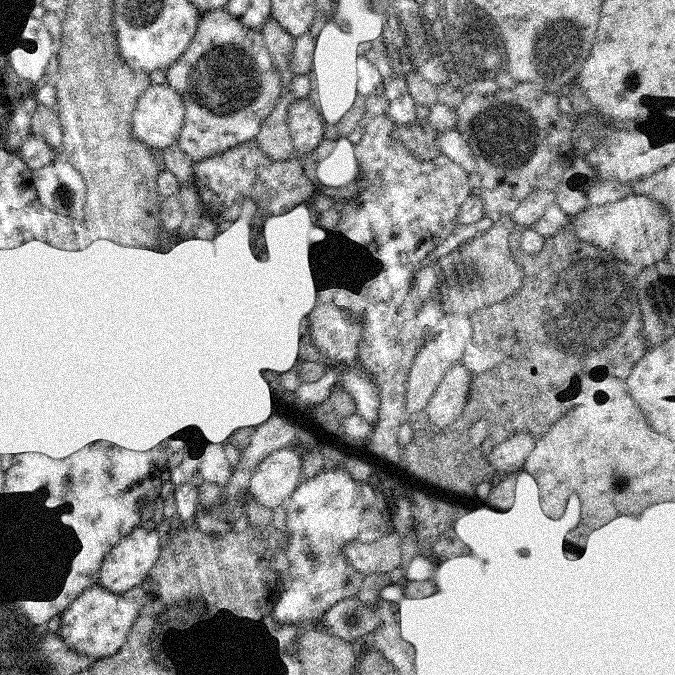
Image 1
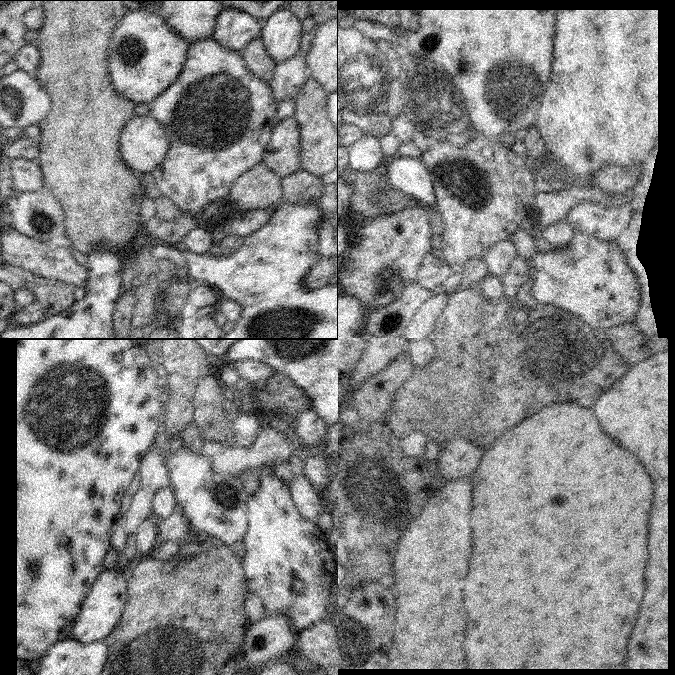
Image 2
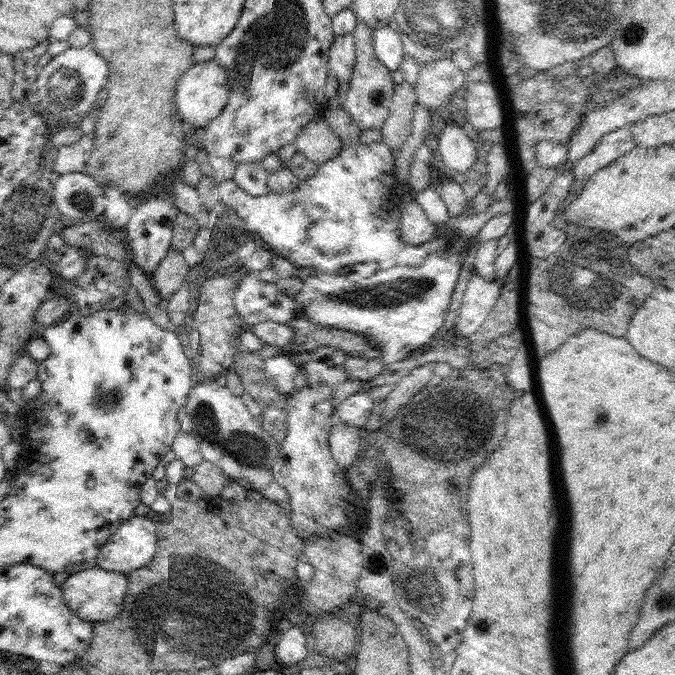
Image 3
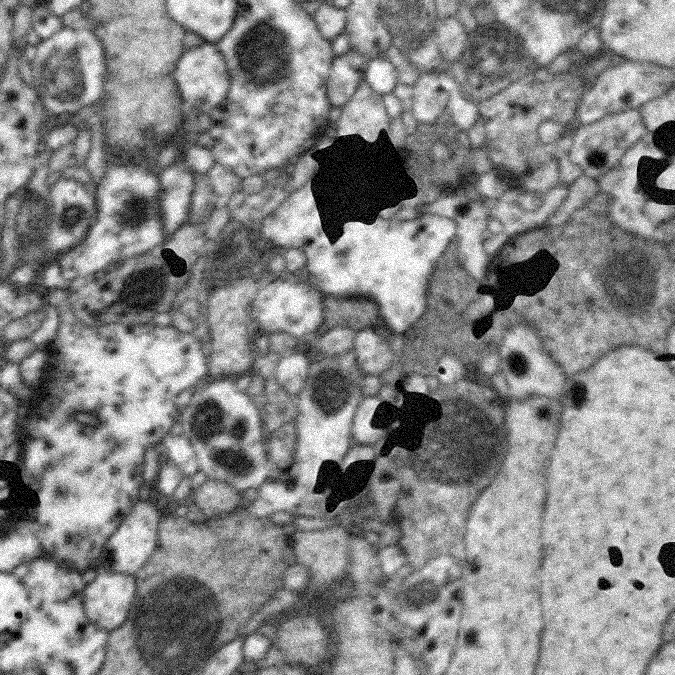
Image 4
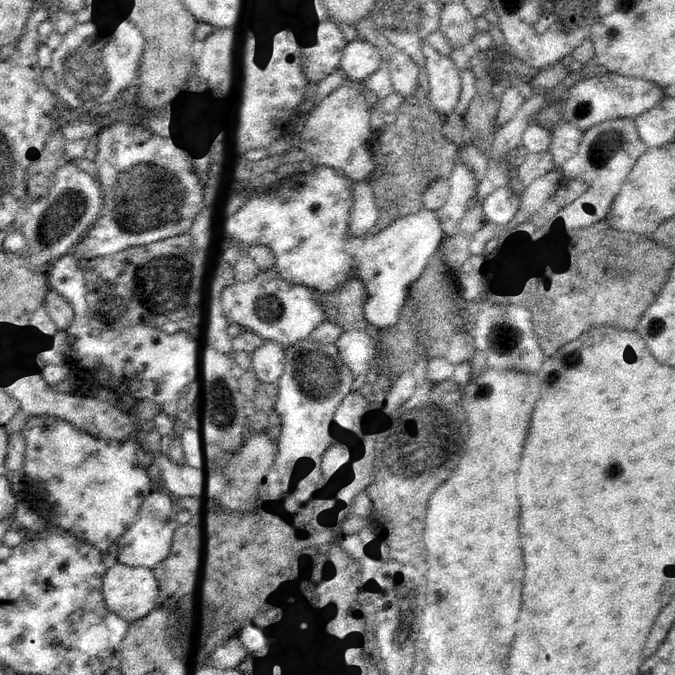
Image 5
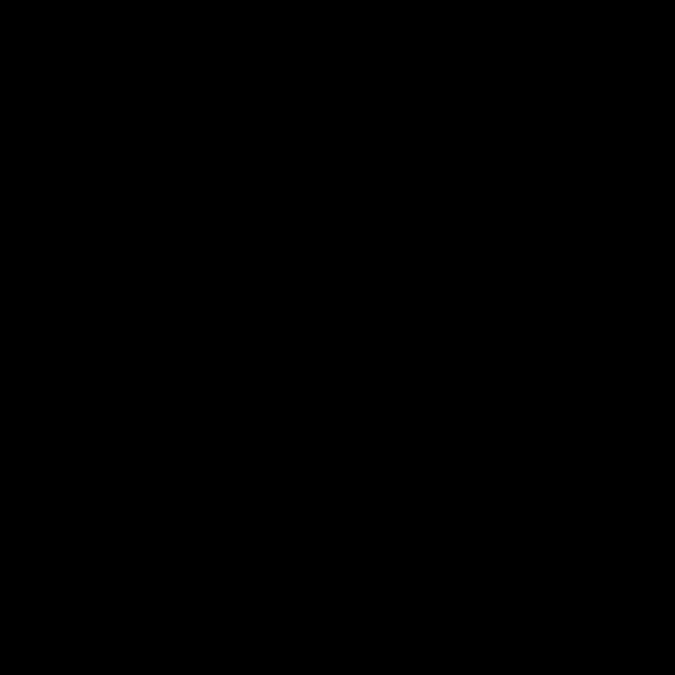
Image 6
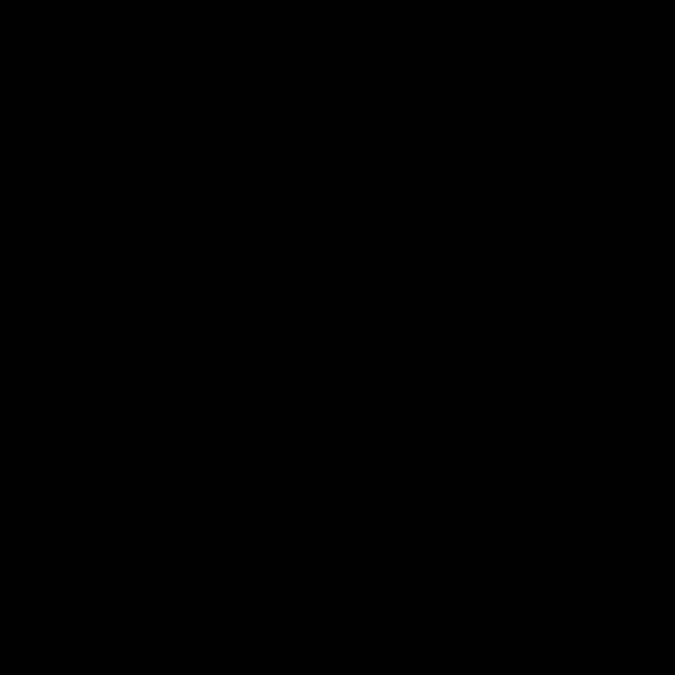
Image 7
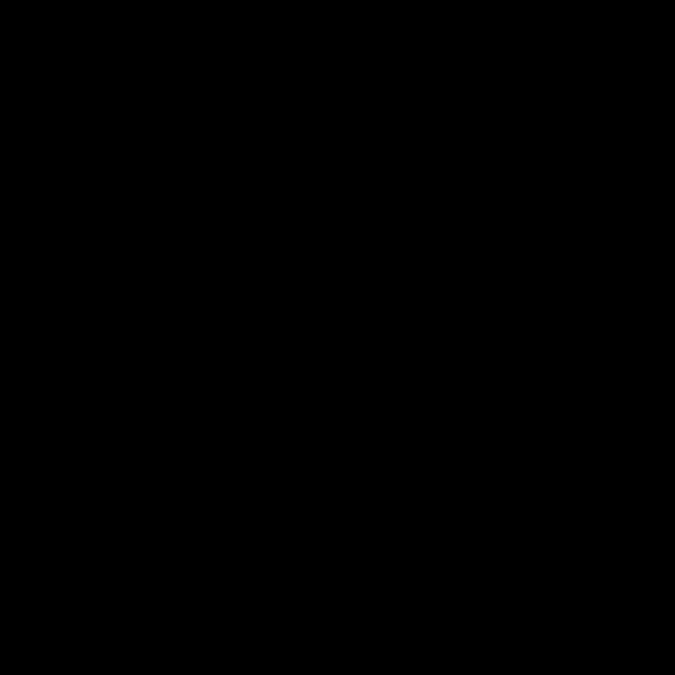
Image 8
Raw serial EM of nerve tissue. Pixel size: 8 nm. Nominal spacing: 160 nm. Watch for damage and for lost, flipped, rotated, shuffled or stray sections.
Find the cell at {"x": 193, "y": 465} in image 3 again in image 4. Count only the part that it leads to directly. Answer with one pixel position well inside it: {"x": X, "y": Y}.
{"x": 180, "y": 450}

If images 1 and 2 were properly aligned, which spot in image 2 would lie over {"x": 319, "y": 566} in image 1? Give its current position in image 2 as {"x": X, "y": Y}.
{"x": 276, "y": 602}

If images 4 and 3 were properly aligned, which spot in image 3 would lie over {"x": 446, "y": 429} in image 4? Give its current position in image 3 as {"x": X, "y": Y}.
{"x": 444, "y": 408}

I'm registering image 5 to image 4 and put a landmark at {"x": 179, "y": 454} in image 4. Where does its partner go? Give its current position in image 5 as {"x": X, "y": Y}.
{"x": 193, "y": 453}

